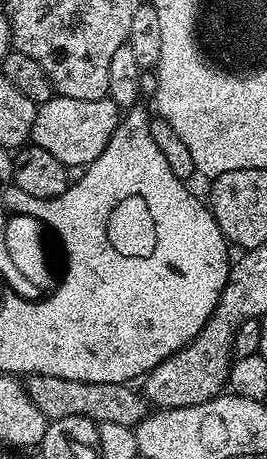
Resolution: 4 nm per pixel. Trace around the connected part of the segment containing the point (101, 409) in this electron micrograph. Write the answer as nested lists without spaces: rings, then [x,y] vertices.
[[[41,373],[28,374],[27,392],[30,401],[50,421],[63,419],[65,416],[83,416],[100,423],[119,423],[135,427],[147,415],[147,402],[140,392],[133,390],[132,384],[126,383],[83,383],[75,379],[44,377]]]

